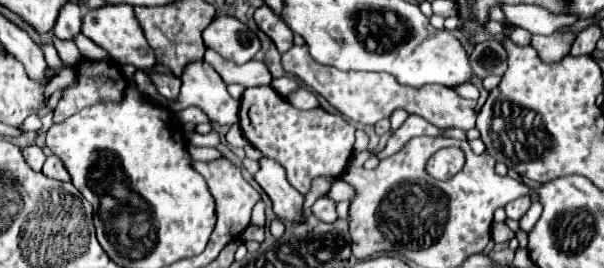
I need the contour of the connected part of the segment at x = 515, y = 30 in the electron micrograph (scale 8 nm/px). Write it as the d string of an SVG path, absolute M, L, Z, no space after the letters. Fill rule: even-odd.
M512 27L512 29L510 29L510 39L512 39L516 45L526 47L526 45L530 45L532 35L530 35L526 29L522 29L522 27Z

